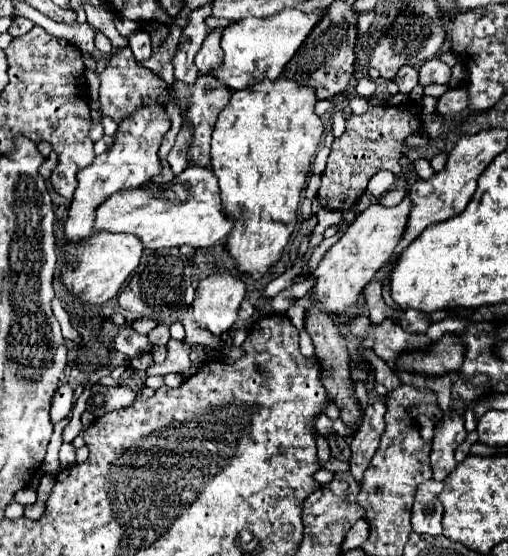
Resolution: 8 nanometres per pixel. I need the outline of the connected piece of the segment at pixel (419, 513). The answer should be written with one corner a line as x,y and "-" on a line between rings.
427,481
417,487
413,513
411,513
411,525
415,533
427,533
427,535
441,535
441,519
443,519
443,505
439,503
437,495
443,491
441,481

